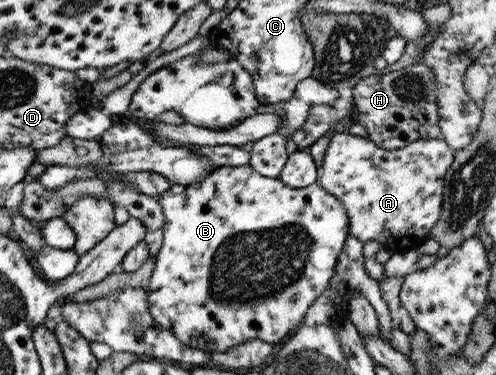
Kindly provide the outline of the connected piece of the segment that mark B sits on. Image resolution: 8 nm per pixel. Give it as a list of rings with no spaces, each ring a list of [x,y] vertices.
[[[250,165],[223,166],[210,171],[200,182],[188,185],[180,183],[170,183],[170,187],[162,194],[155,196],[160,210],[162,210],[163,224],[161,230],[163,239],[155,254],[154,262],[148,284],[144,287],[146,291],[146,301],[148,301],[148,311],[152,319],[158,325],[172,331],[176,338],[183,345],[188,345],[191,349],[198,349],[209,354],[212,352],[222,352],[227,348],[248,342],[248,340],[262,340],[270,344],[277,344],[284,336],[290,334],[294,326],[298,326],[308,306],[326,288],[336,262],[338,254],[344,246],[344,240],[348,236],[348,215],[344,207],[334,196],[325,191],[317,182],[304,188],[292,188],[280,182],[277,178],[264,177],[258,172],[254,172]]]

